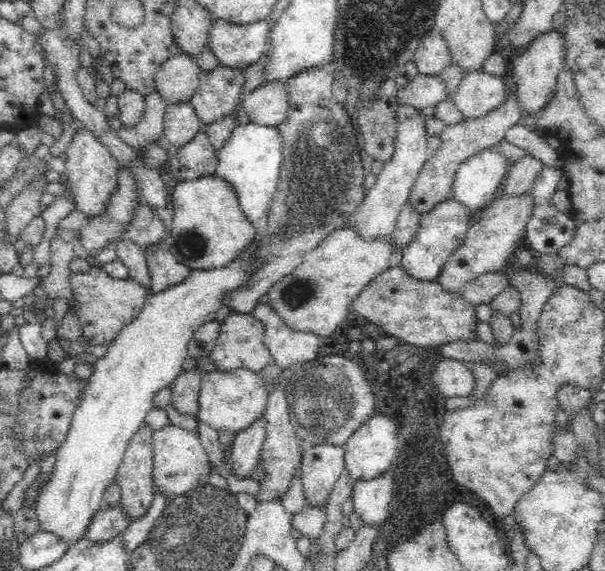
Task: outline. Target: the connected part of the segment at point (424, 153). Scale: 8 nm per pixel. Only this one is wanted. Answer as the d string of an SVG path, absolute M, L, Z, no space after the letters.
M398 103L396 108L396 119L398 120L395 150L391 160L383 165L383 171L377 177L375 185L365 194L363 204L349 218L349 226L366 239L390 236L403 208L403 204L409 200L413 186L419 177L421 168L425 162L433 156L434 151L427 145L429 133L427 133L428 111L419 110L417 107L407 103Z

